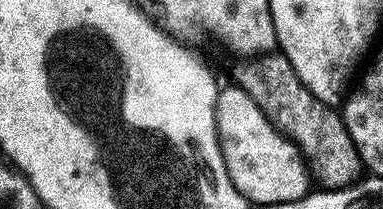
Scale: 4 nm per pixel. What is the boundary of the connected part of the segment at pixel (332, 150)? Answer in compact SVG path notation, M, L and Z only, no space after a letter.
M270 54L263 59L264 93L256 96L256 105L278 129L280 135L292 141L304 158L311 179L321 189L347 188L362 176L360 155L344 125L344 117L331 104L322 101L298 78L294 66L283 54Z

